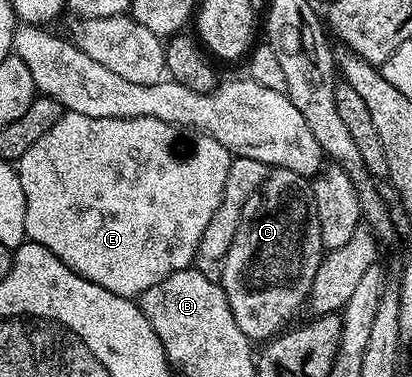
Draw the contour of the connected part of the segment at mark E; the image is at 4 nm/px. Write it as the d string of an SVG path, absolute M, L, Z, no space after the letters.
M66 112L60 122L56 122L56 126L52 126L52 130L48 130L48 134L41 136L37 142L32 142L31 148L16 162L20 184L24 188L24 201L27 203L24 217L26 240L44 246L52 254L56 254L56 258L60 258L60 262L64 262L64 266L71 268L77 276L104 286L104 290L112 290L112 294L141 297L144 290L193 265L200 234L204 234L204 226L212 222L212 214L216 214L222 201L231 159L232 153L220 146L220 142L216 142L216 138L208 133L179 128L176 124L160 122L160 118L90 118L88 114Z

